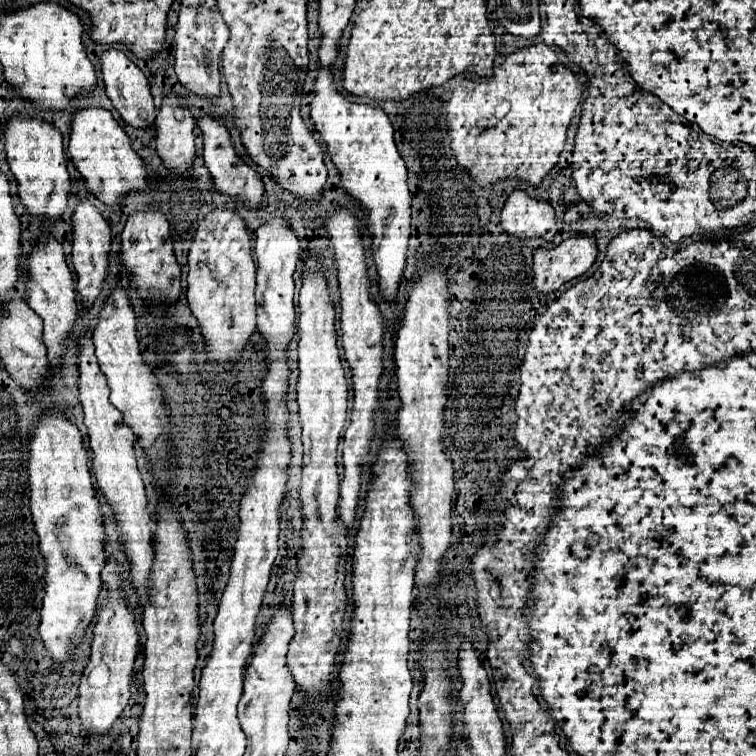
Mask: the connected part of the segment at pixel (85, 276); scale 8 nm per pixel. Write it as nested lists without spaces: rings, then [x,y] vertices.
[[[80,199],[72,213],[72,263],[78,273],[78,293],[84,305],[92,305],[100,293],[102,279],[108,273],[108,251],[110,251],[108,223],[88,199]]]

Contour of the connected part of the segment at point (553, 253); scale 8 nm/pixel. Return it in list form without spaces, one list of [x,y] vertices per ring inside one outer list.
[[[574,235],[560,245],[534,251],[534,287],[540,293],[552,293],[566,281],[584,275],[596,261],[596,237]]]

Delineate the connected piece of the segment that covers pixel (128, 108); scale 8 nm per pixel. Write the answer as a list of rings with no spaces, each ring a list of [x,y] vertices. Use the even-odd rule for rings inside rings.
[[[108,49],[100,55],[100,65],[102,65],[102,77],[104,77],[104,85],[106,85],[106,95],[110,97],[110,101],[114,103],[114,107],[118,109],[120,117],[130,123],[132,127],[148,127],[154,123],[156,119],[156,107],[154,107],[154,99],[150,93],[150,85],[146,75],[138,69],[136,63],[132,63],[122,51],[118,49]]]

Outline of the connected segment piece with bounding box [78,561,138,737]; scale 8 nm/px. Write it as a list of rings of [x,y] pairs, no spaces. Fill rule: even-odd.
[[[108,561],[106,567],[102,569],[102,583],[108,587],[110,595],[106,597],[106,603],[98,613],[98,621],[94,627],[92,655],[82,673],[78,697],[82,725],[88,729],[90,735],[96,737],[104,737],[114,725],[114,721],[122,715],[122,709],[128,705],[132,667],[138,653],[138,631],[134,625],[134,615],[130,615],[120,595],[120,575],[114,561]]]

